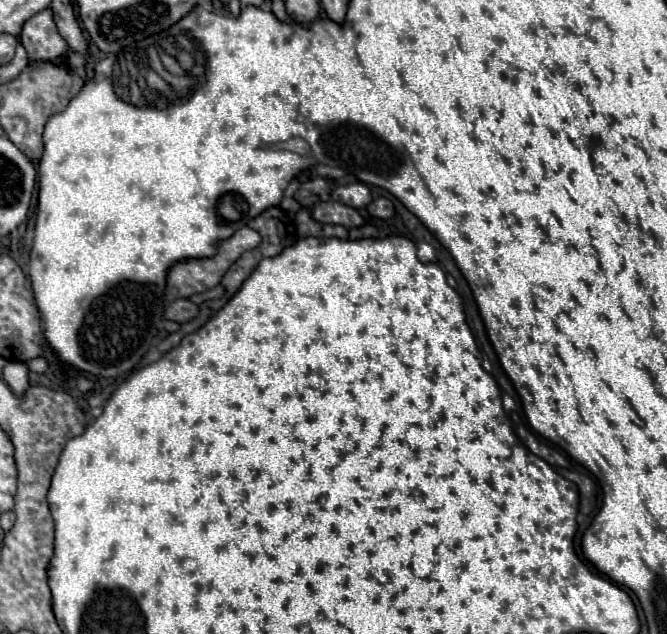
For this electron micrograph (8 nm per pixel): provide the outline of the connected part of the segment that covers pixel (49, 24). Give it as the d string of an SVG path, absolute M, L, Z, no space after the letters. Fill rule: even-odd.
M42 10L36 16L32 16L24 24L20 36L30 60L60 62L62 54L68 52L68 44L58 34L50 10Z

